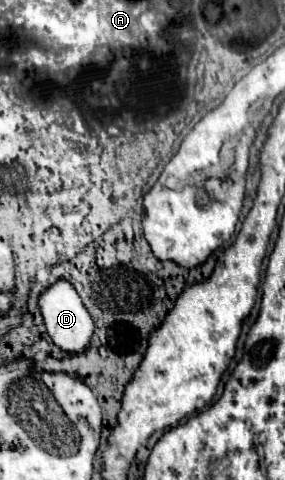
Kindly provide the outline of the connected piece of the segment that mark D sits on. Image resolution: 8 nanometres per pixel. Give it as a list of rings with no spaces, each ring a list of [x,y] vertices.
[[[58,279],[50,287],[46,287],[38,297],[38,305],[40,305],[42,317],[44,317],[44,325],[46,325],[48,335],[52,337],[52,341],[62,351],[80,353],[80,351],[88,349],[92,333],[94,333],[94,323],[92,323],[92,317],[90,317],[88,309],[84,307],[78,291],[74,289],[74,285],[70,281]]]

